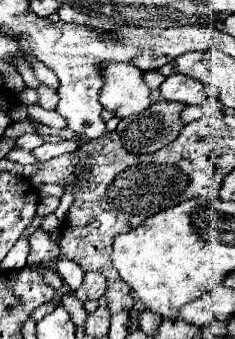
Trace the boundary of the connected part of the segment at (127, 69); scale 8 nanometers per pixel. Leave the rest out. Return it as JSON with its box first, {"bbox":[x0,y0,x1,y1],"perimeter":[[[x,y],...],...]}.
{"bbox":[100,62,150,118],"perimeter":[[[104,62],[104,86],[100,90],[100,104],[120,118],[138,114],[150,106],[150,88],[142,80],[142,70],[132,64]]]}

